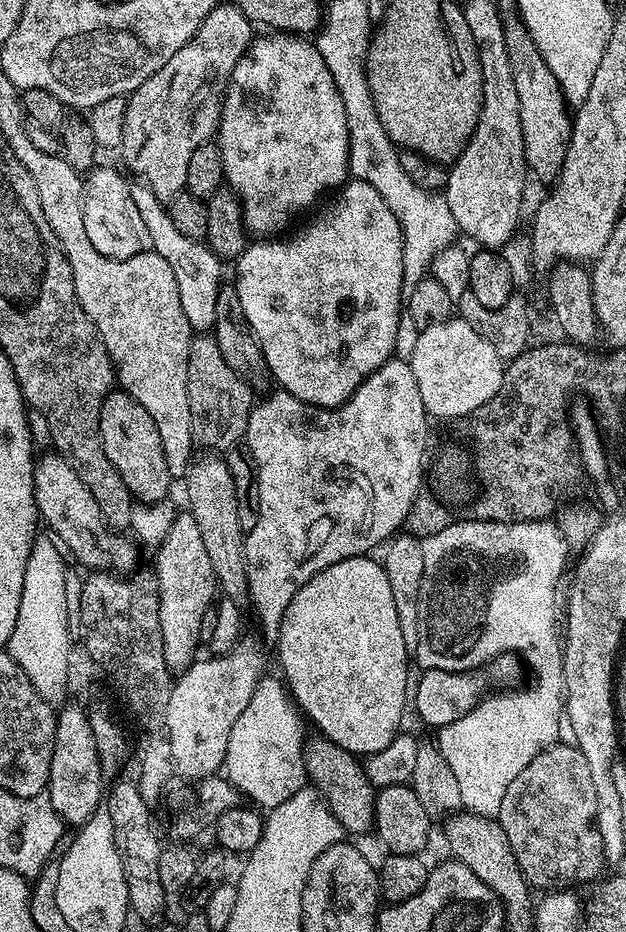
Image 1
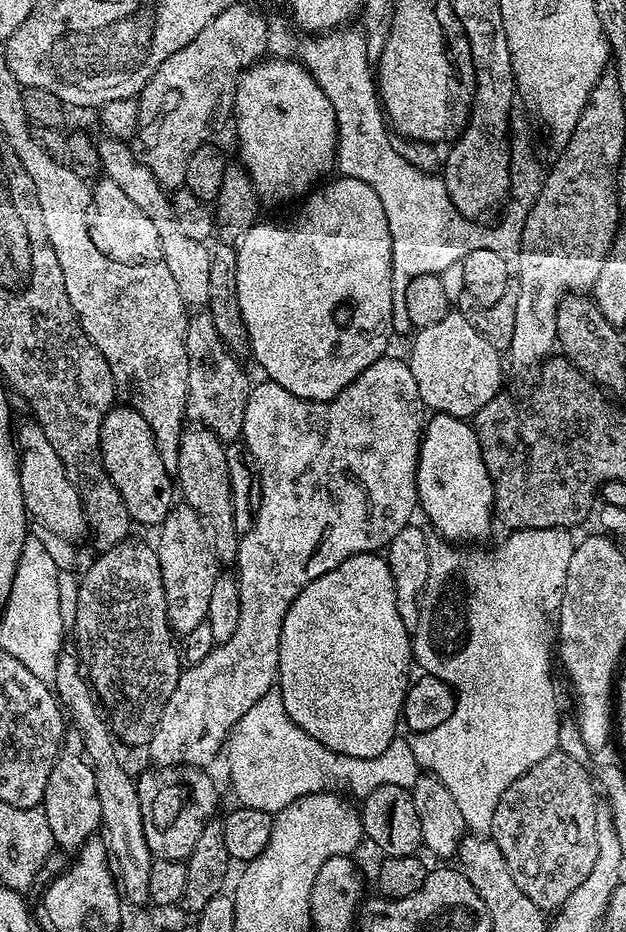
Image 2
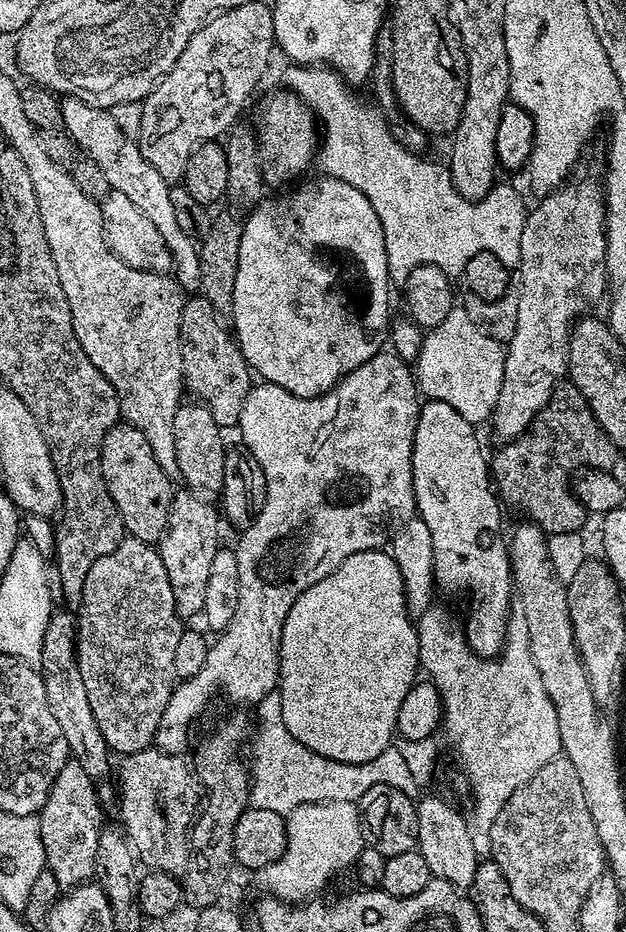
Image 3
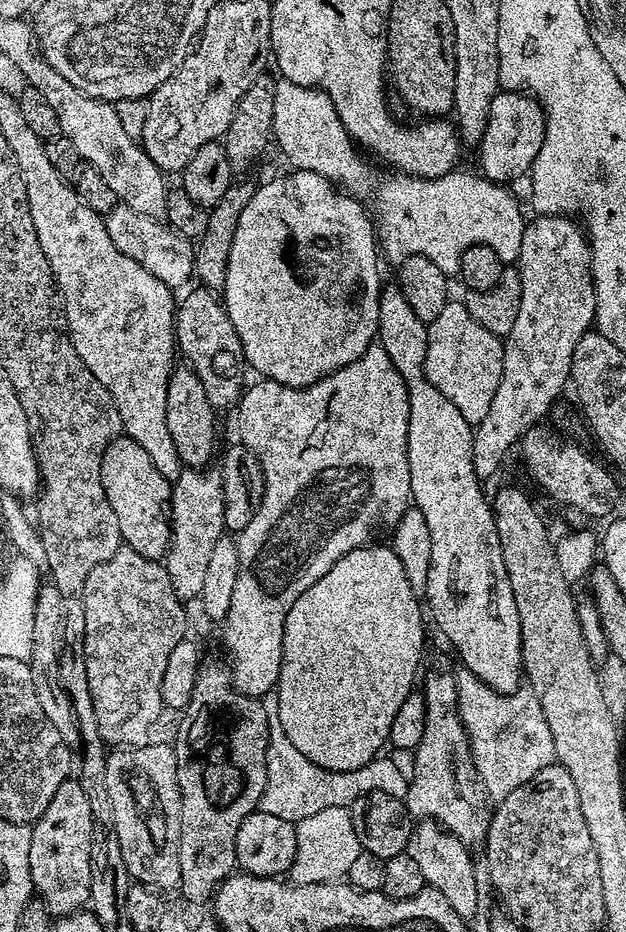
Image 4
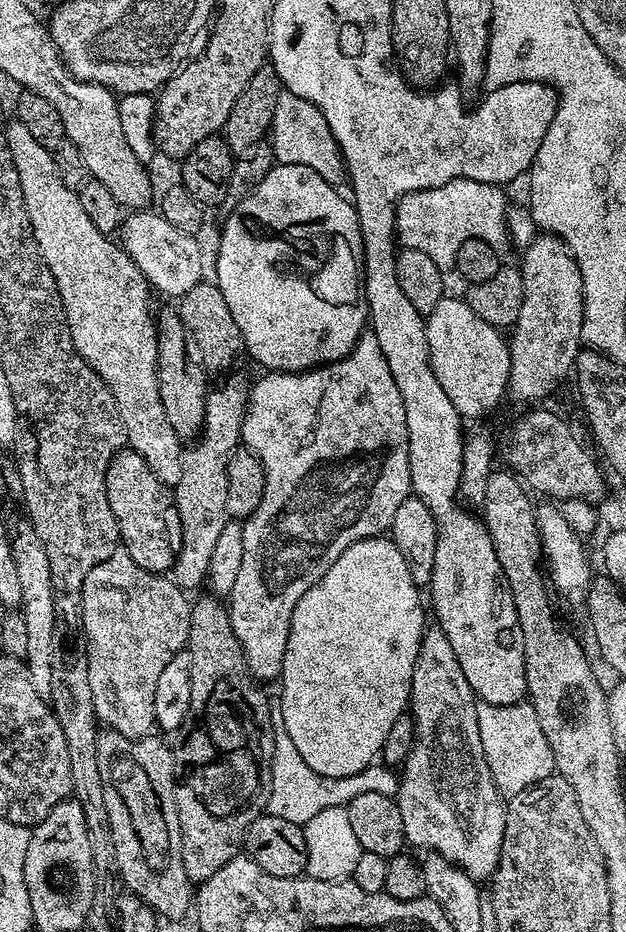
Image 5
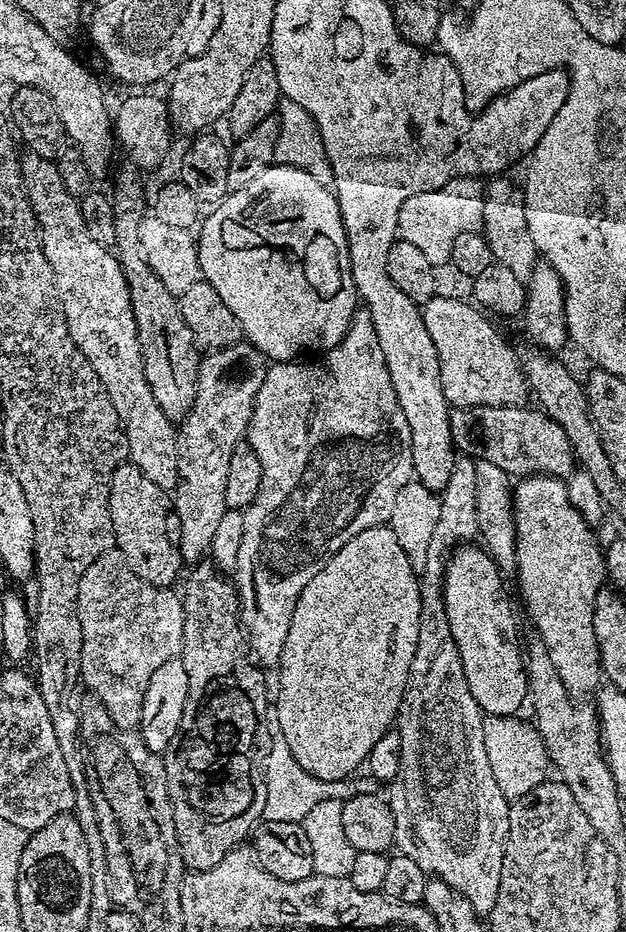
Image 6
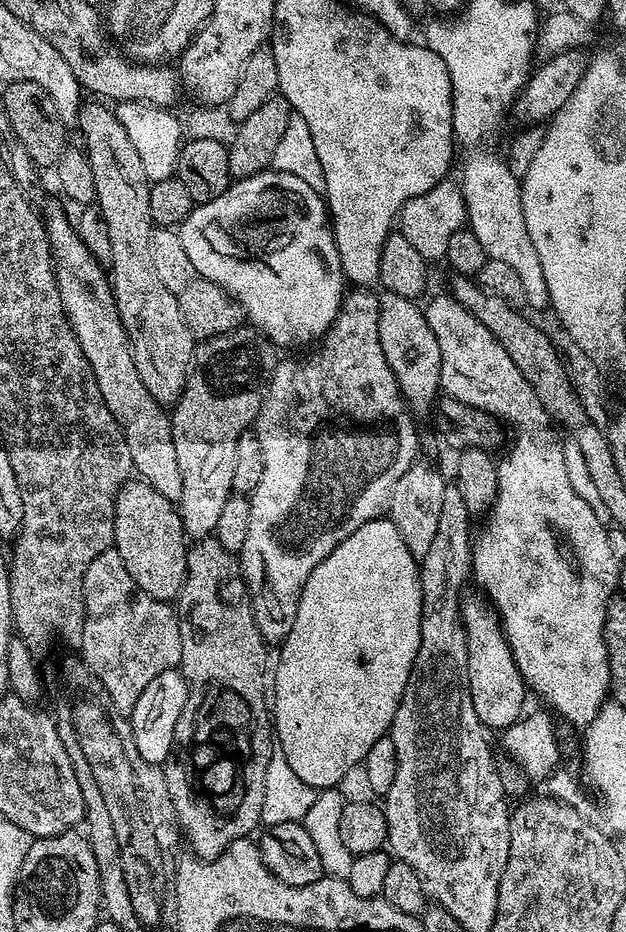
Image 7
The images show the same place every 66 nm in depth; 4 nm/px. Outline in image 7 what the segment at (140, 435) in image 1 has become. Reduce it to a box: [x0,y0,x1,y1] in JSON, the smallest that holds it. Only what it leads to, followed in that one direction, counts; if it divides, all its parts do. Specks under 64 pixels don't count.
[114,479,190,602]

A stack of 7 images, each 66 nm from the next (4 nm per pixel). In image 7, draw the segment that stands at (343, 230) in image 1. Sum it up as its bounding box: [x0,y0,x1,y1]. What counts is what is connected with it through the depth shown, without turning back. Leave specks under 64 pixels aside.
[178,170,346,346]

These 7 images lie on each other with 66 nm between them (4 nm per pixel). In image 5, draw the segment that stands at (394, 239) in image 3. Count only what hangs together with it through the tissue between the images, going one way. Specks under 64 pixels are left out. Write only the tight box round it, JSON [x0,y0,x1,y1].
[270,90,509,270]

